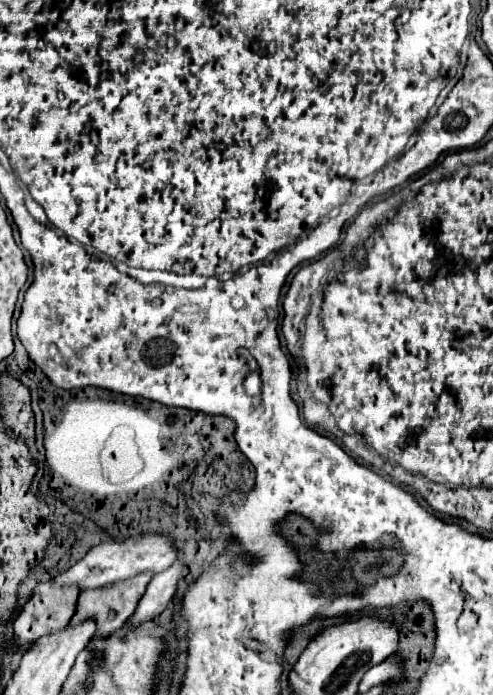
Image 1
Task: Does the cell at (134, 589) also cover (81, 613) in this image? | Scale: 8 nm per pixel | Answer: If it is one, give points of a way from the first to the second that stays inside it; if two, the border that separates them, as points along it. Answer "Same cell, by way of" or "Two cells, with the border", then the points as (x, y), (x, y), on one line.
Same cell, by way of (110, 593)

